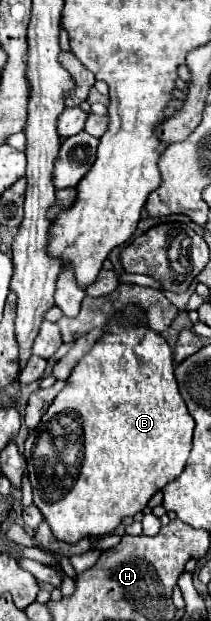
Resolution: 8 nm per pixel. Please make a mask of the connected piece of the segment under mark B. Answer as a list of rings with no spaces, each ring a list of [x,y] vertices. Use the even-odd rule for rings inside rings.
[[[129,304],[125,306],[121,312],[113,314],[107,324],[105,324],[105,334],[93,344],[93,348],[75,364],[71,376],[67,378],[65,388],[57,394],[57,398],[53,400],[53,404],[49,406],[49,410],[43,414],[41,418],[41,426],[33,428],[29,432],[29,438],[25,440],[25,460],[27,460],[27,470],[29,470],[29,480],[33,486],[33,498],[35,498],[35,506],[41,510],[41,514],[45,516],[45,520],[49,522],[53,534],[59,540],[65,542],[77,542],[83,536],[103,536],[107,532],[113,532],[121,520],[125,516],[133,516],[137,512],[141,512],[147,502],[151,500],[151,496],[155,492],[159,492],[167,482],[175,480],[187,462],[189,450],[191,450],[191,438],[193,438],[193,428],[195,422],[191,418],[191,414],[187,412],[187,406],[179,394],[179,386],[175,380],[175,364],[173,364],[173,350],[169,346],[169,342],[155,330],[151,330],[145,322],[141,322],[139,326],[125,326],[121,320],[147,320],[145,310],[141,310],[139,304]]]

